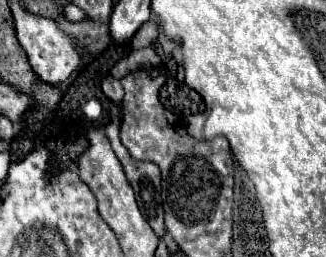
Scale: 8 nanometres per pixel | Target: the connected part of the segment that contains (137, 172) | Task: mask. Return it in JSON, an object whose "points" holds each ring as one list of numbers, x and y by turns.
{"points":[[113,103,113,111,111,111,111,121,109,125,103,129,117,159,121,161,127,181,131,183,133,191,135,191,135,199,137,205,143,213,143,217,149,221,151,229,163,237,165,235,165,225,163,225,163,207,161,207,161,199,159,199,159,183,161,183,161,171,155,163,141,163,135,161,129,151,123,147,121,139,119,139,119,103]]}

